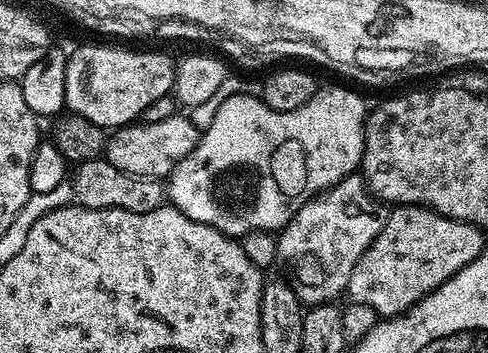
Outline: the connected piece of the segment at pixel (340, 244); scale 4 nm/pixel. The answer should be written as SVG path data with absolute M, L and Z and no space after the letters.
M358 173L345 175L335 187L315 195L297 211L290 224L277 236L277 262L286 270L285 278L302 305L328 303L345 292L352 269L356 269L356 261L360 261L364 249L368 249L370 242L378 236L386 224L386 217L383 204L371 195L365 179Z

